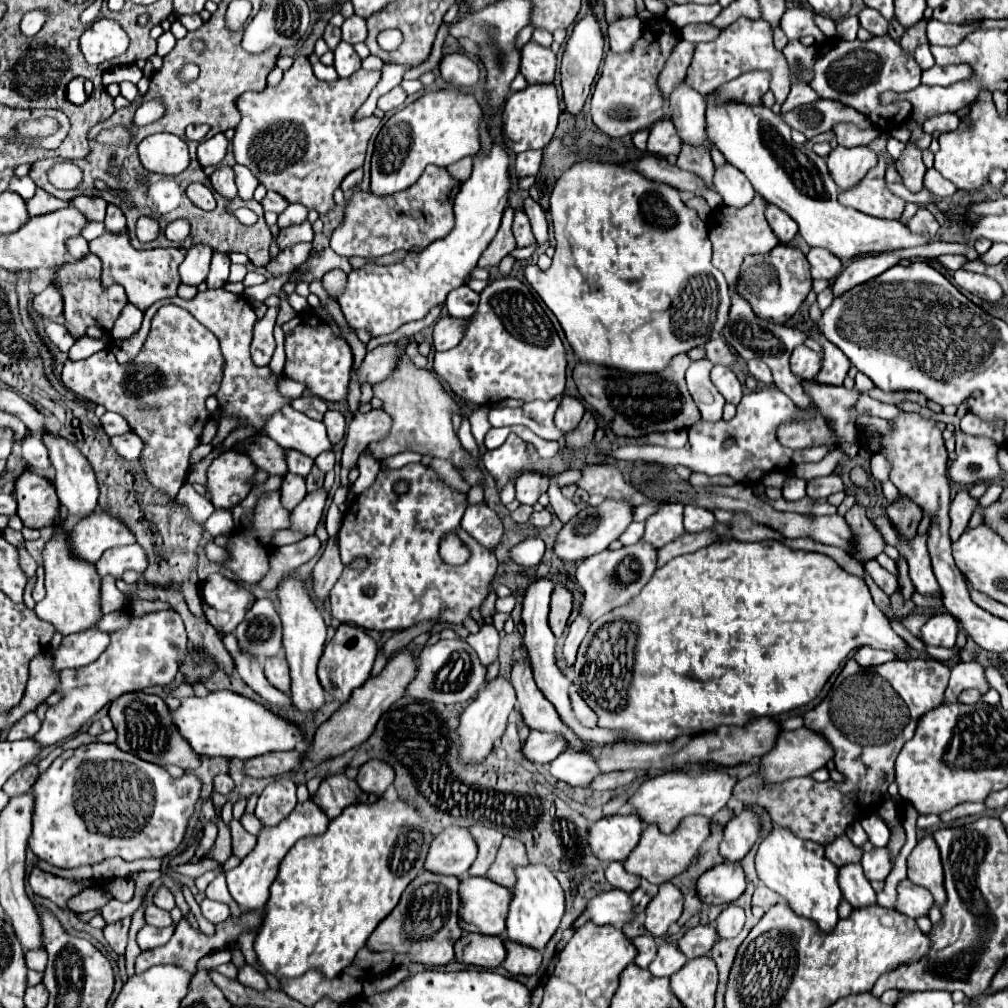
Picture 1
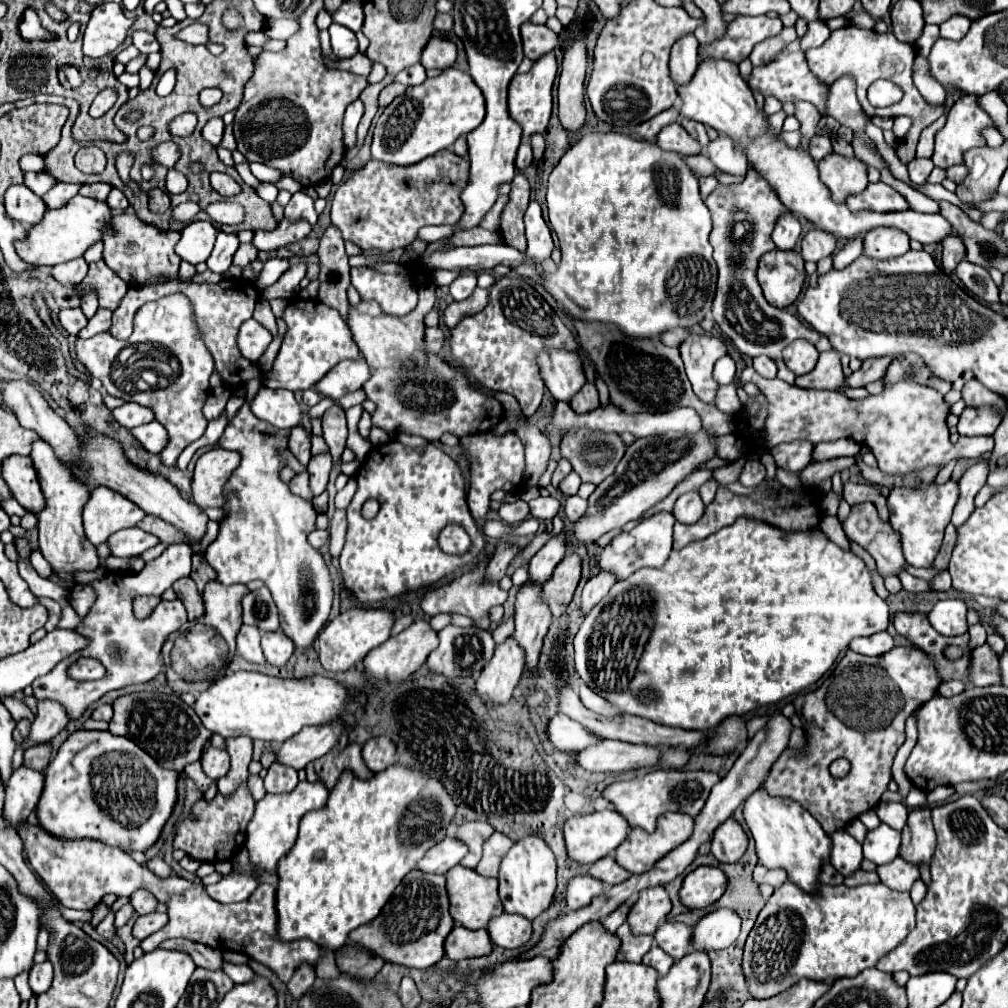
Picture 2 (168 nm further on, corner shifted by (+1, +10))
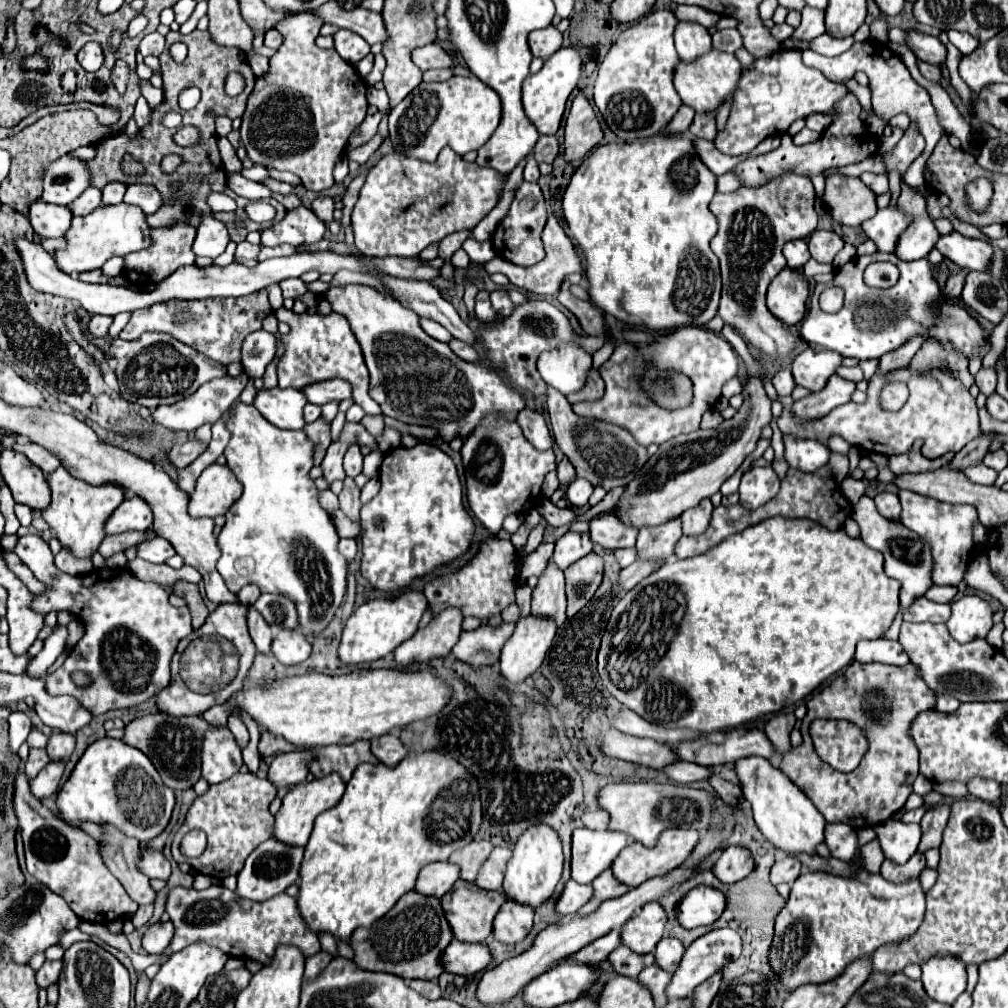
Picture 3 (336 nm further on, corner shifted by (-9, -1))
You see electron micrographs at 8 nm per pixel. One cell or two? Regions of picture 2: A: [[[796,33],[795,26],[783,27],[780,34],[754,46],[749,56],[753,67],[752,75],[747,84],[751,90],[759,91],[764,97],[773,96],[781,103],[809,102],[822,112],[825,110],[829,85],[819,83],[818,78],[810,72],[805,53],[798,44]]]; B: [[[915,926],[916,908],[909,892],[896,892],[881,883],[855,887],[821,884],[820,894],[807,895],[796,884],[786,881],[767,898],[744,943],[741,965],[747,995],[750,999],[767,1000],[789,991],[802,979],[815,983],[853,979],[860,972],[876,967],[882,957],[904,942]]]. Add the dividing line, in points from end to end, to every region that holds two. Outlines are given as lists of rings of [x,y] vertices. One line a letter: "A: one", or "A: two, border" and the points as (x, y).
A: two, border (796, 40), (791, 42), (770, 63), (753, 67)
B: one

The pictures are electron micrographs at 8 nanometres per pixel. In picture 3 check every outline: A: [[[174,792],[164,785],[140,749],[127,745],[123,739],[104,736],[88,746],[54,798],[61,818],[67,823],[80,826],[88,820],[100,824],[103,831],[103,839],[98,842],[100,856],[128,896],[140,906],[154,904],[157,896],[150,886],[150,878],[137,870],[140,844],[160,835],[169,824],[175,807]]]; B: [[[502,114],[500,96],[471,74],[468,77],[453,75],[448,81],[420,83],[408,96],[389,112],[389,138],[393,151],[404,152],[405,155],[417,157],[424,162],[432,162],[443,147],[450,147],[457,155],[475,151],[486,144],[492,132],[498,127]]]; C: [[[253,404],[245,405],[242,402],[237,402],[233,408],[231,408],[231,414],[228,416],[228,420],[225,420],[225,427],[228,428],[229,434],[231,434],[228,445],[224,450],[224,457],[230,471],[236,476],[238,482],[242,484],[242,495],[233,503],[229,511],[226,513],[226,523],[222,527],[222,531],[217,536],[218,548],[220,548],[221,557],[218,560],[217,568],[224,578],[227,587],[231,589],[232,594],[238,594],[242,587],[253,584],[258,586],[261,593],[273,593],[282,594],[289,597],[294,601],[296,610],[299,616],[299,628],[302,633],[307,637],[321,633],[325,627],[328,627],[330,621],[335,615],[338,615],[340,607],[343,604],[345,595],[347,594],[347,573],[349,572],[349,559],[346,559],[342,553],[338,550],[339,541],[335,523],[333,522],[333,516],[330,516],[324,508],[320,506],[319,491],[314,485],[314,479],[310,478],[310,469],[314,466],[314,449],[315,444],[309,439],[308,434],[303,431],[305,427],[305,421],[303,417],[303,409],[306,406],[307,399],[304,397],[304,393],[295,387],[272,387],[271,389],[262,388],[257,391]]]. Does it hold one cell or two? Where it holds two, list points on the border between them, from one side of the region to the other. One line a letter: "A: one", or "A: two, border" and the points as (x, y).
A: two, border (100, 824), (102, 822), (110, 822), (127, 836), (132, 836), (140, 843)
B: one
C: two, border (253, 404), (273, 425), (286, 429), (302, 429)

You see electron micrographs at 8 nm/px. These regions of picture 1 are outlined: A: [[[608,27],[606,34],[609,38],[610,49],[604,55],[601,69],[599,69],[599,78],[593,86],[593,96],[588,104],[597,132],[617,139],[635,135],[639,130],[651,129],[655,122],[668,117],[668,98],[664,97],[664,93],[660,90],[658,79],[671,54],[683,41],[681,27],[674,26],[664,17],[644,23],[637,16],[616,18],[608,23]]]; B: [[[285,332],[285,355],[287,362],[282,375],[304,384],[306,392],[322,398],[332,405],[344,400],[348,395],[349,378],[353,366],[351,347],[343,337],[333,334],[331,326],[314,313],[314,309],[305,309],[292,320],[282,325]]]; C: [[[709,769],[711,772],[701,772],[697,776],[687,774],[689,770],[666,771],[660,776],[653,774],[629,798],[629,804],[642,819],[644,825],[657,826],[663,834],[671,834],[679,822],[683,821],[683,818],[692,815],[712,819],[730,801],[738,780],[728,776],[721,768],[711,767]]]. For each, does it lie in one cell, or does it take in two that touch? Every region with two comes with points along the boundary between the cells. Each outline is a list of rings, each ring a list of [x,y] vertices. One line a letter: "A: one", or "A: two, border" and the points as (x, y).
A: two, border (643, 23), (641, 33), (627, 51), (613, 52), (609, 49)
B: one
C: one

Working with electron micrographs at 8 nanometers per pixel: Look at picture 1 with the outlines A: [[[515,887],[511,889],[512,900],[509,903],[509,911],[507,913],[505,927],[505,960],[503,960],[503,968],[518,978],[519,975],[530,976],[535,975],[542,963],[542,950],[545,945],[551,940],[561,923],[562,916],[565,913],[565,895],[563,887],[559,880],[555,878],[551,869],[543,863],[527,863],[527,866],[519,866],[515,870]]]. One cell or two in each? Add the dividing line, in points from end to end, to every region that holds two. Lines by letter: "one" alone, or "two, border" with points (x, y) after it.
A: two, border (505, 938), (508, 937), (520, 944), (528, 945), (541, 951)

